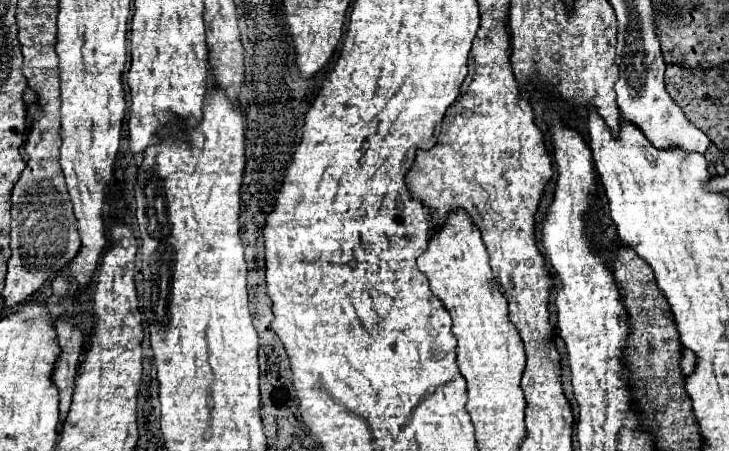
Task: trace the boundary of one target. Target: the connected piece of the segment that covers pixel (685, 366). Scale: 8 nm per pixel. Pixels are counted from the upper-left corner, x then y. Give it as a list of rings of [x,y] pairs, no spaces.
[[[683,348],[683,358],[681,358],[681,370],[683,370],[683,374],[689,376],[693,372],[693,368],[695,368],[695,354],[691,350]]]

